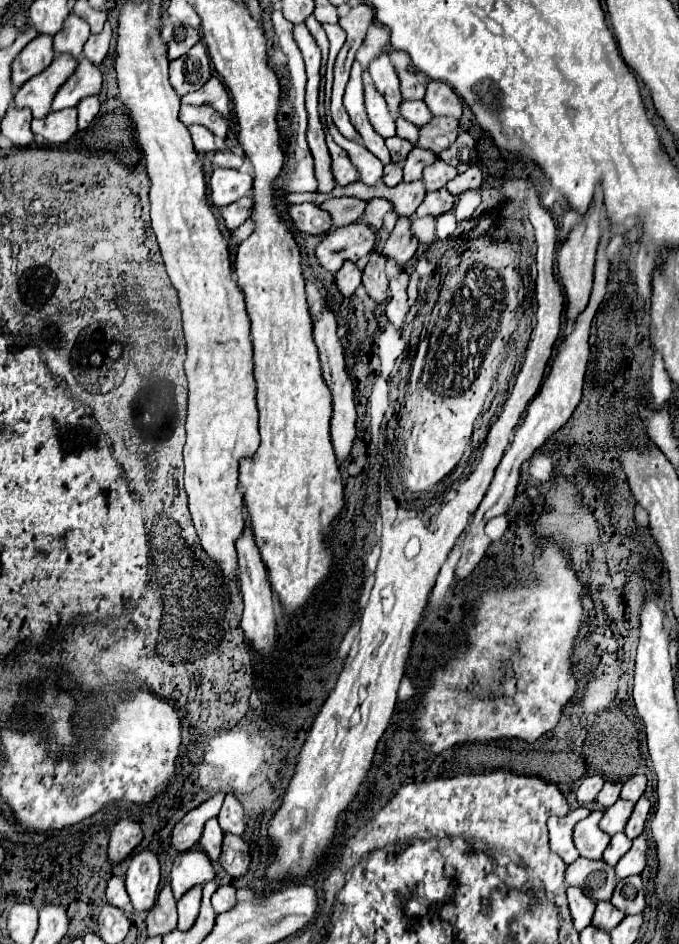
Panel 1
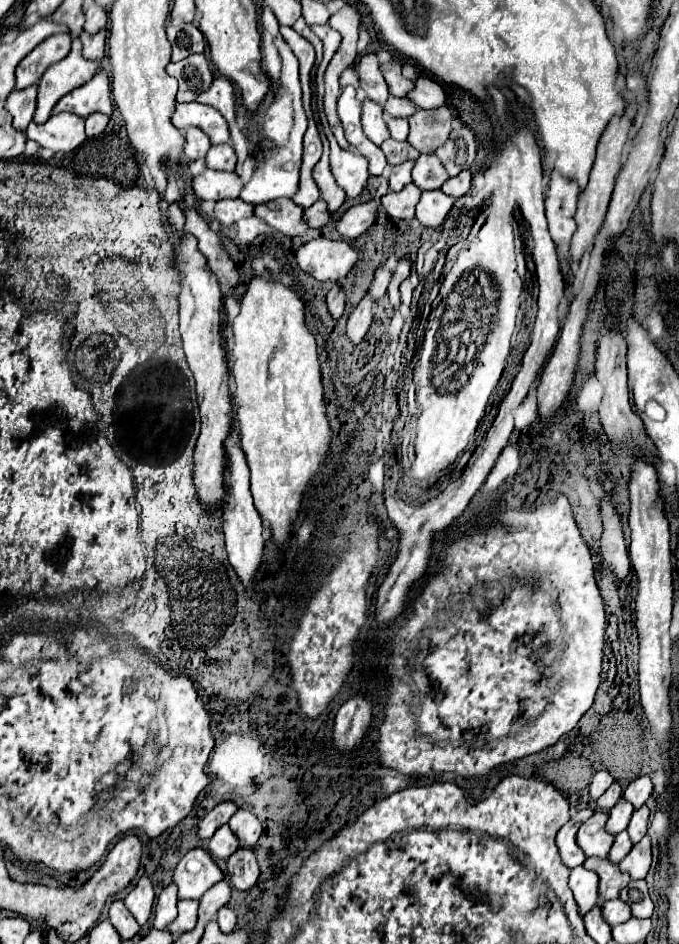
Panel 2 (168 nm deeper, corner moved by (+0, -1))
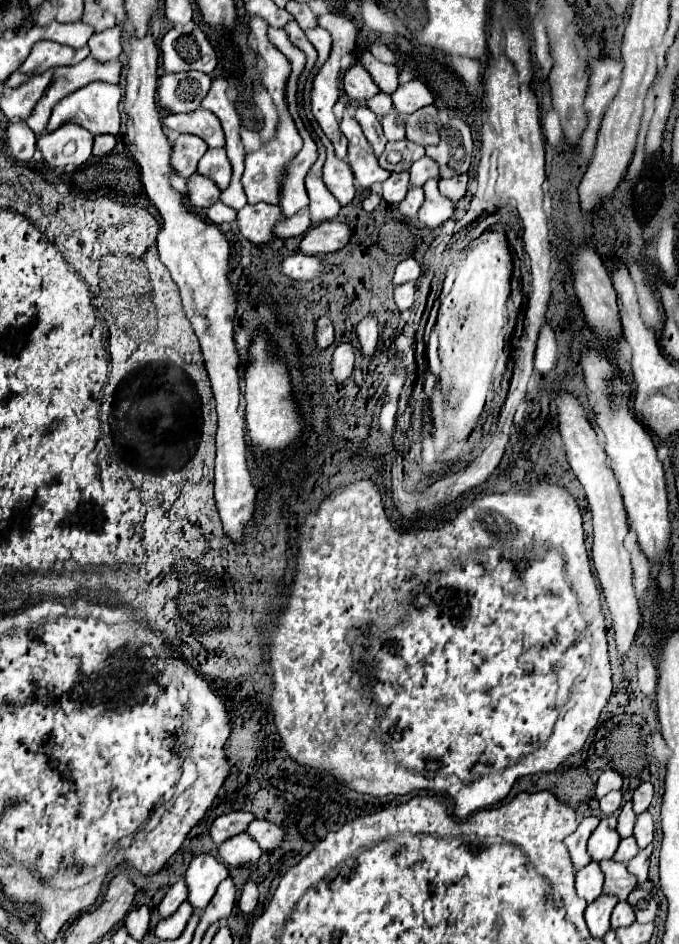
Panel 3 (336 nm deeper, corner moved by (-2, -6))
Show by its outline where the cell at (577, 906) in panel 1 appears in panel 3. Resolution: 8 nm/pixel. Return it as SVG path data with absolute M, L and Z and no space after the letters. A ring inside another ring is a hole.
M589 862L589 866L581 868L577 872L575 886L577 886L577 894L587 902L597 900L603 892L603 874L599 868L599 862Z

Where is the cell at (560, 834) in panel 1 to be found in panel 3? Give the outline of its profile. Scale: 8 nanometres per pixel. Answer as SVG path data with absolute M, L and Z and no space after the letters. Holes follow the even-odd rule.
M589 816L579 824L579 828L571 836L565 838L565 846L571 854L575 870L581 870L583 866L587 866L591 862L591 856L587 852L587 840L589 840L591 832L597 828L597 824L599 824L599 818Z

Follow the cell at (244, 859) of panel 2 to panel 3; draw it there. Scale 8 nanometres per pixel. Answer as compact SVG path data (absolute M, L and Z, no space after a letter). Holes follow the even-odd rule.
M247 882L247 884L243 886L241 898L239 898L239 902L237 902L239 910L245 912L245 914L253 912L253 908L257 906L257 896L259 896L259 894L257 894L257 886L255 886L253 882Z

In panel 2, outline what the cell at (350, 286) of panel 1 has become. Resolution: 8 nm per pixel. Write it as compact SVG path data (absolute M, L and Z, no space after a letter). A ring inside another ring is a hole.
M333 285L333 289L329 291L327 307L335 319L343 315L343 311L345 311L345 289L341 285Z

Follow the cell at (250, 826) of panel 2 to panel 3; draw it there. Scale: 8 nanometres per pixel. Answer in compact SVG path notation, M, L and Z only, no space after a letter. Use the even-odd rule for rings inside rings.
M267 820L251 822L247 832L261 846L263 852L271 852L275 848L281 848L281 844L285 840L285 830L273 822L267 822Z

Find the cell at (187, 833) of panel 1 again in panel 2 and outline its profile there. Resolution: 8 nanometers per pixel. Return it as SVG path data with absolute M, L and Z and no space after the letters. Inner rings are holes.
M223 801L223 803L219 803L215 809L211 809L211 811L203 817L201 823L197 825L197 837L203 839L203 841L205 841L205 839L211 839L213 833L215 833L221 825L225 825L235 811L237 811L237 805L235 805L233 801Z

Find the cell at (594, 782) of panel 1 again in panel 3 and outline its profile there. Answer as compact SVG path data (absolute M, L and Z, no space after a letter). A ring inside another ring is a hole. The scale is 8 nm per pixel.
M605 770L597 780L597 798L605 796L611 790L621 790L621 784L623 784L623 776L619 772Z

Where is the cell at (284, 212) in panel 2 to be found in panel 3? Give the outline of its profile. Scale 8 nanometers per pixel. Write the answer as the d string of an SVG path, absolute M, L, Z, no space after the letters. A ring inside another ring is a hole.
M259 202L259 204L247 204L237 212L237 226L239 232L253 244L265 244L273 238L273 226L283 220L281 208Z

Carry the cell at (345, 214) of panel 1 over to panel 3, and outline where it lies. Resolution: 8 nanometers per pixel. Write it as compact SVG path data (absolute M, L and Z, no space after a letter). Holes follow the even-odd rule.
M301 210L301 212L293 214L291 218L283 218L281 222L277 222L277 226L273 228L273 236L277 236L277 238L301 236L301 234L307 232L309 228L311 228L309 212L307 212L307 210Z

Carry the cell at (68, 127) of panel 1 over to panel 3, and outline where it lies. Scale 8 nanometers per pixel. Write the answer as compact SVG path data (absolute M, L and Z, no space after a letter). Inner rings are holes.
M63 124L59 130L39 136L37 148L41 150L45 162L55 166L57 170L65 166L83 166L91 158L93 136L77 126L77 124Z

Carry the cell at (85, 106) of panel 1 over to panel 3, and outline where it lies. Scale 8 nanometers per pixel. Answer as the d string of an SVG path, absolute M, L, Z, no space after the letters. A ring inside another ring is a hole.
M101 134L101 136L95 136L95 144L93 144L93 156L105 156L109 154L117 144L117 138L111 136L111 134Z

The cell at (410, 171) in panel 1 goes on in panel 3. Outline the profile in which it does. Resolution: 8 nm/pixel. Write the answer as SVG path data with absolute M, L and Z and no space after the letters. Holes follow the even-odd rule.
M393 172L383 182L383 200L389 204L399 204L409 190L409 172Z

